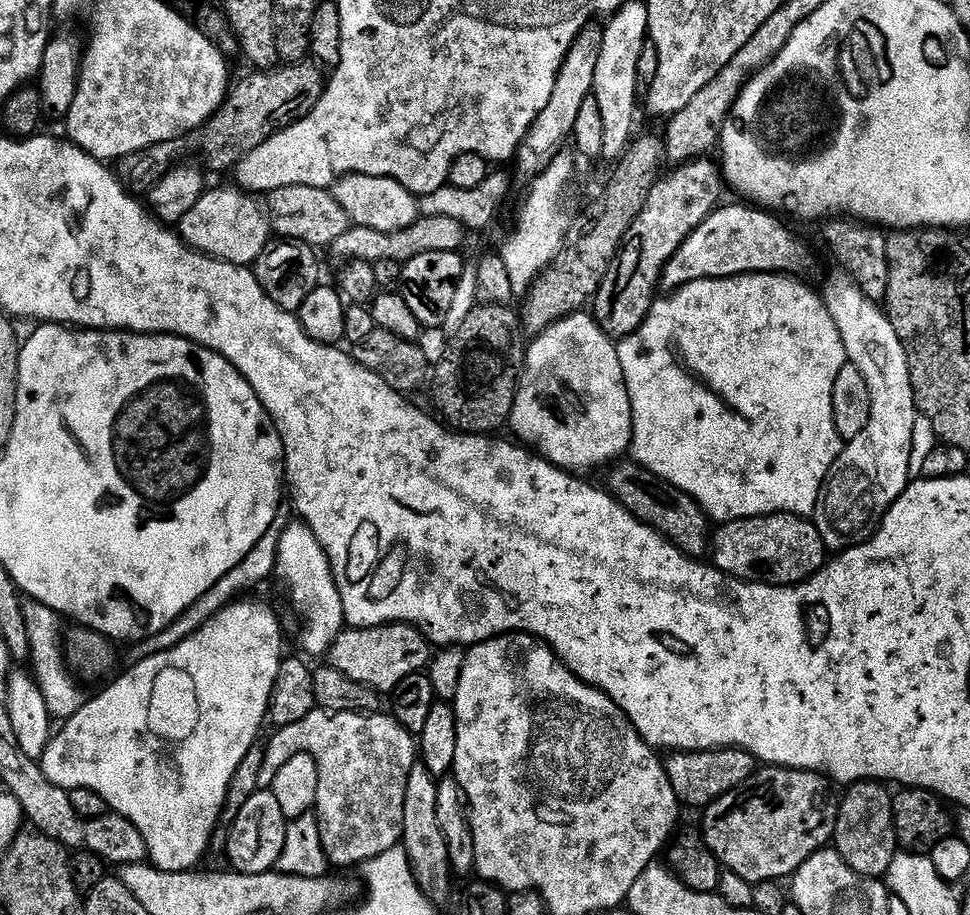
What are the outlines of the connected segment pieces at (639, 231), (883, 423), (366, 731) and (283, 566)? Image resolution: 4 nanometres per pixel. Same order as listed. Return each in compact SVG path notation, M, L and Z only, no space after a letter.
M701 158L690 164L681 164L672 173L661 175L650 194L642 214L628 231L628 238L612 265L612 271L594 297L594 319L606 335L613 338L632 336L644 324L644 319L657 303L660 279L664 267L674 254L698 230L698 226L711 212L721 207L720 195L726 192L726 181L721 169Z
M839 274L822 291L824 307L830 318L834 318L834 326L838 326L838 334L844 343L844 355L847 363L862 370L862 378L866 378L866 386L870 386L870 422L858 438L847 441L841 447L840 456L828 471L824 485L820 488L820 497L816 503L814 523L822 534L822 542L829 553L839 554L847 548L865 544L884 523L884 515L892 508L892 503L908 489L912 471L912 439L914 426L918 419L914 386L910 382L910 366L906 362L906 350L894 334L894 326L888 320L887 311L877 301L872 300L854 283L851 276Z
M317 706L310 714L306 714L306 718L302 718L302 722L294 722L290 726L273 731L272 741L267 741L264 749L264 761L262 762L262 774L258 777L258 786L261 790L271 789L274 782L274 774L278 774L278 770L282 770L282 766L286 766L286 762L290 762L290 758L294 758L299 752L305 752L307 756L312 756L314 762L318 762L318 798L316 799L316 807L314 815L320 821L320 829L322 830L322 842L324 849L328 855L329 865L340 868L348 868L351 864L363 866L376 856L382 855L386 850L397 847L401 841L402 835L406 830L404 807L406 806L406 784L410 778L412 767L418 763L418 744L414 736L405 728L401 728L399 722L391 714L365 714L363 712L329 712L327 708Z
M295 522L280 533L277 548L275 575L292 591L292 604L298 615L304 619L304 633L300 644L312 656L327 657L332 643L340 637L346 627L344 607L336 579L332 573L332 563L328 560L322 542L310 530L307 524Z

